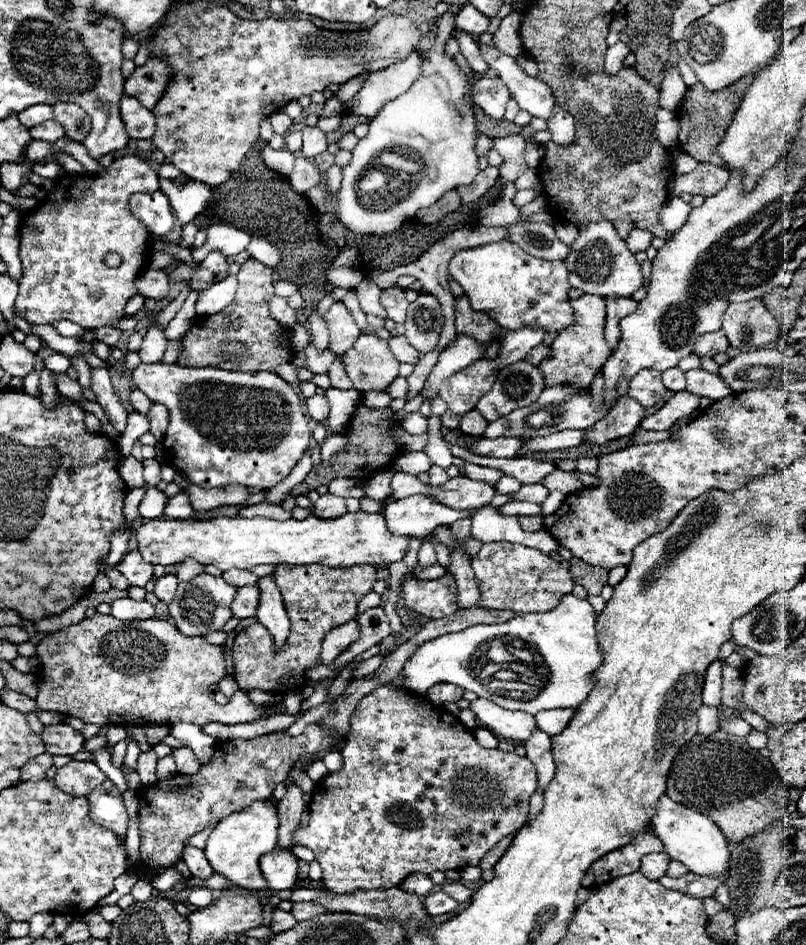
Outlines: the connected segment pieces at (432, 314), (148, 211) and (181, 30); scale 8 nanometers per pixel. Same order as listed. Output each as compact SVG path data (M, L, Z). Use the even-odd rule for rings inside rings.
M421 294L415 302L409 304L405 320L405 338L419 354L433 352L437 348L443 322L445 318L439 300L433 294Z
M145 192L145 194L133 194L129 200L131 212L139 222L145 224L149 232L155 232L157 236L167 236L175 224L175 216L171 212L171 204L167 196L157 192Z
M181 1L179 4L173 4L169 14L167 14L167 20L165 24L159 28L157 36L153 38L153 46L151 46L151 52L157 54L157 56L163 56L175 70L175 80L167 86L163 98L157 102L157 106L153 108L153 114L155 114L155 120L157 120L157 130L155 130L155 136L151 138L155 148L159 148L167 162L171 162L175 168L183 170L183 174L187 174L191 180L199 180L203 184L209 184L209 186L219 186L223 184L239 166L241 166L241 160L243 156L247 154L247 150L255 144L255 140L259 138L259 122L267 116L271 116L273 112L281 110L285 104L289 104L291 100L297 100L299 96L305 96L305 94L311 94L315 90L323 90L327 88L329 84L343 84L347 82L349 78L355 78L357 74L361 74L363 70L383 70L387 66L391 66L393 62L399 62L399 60L405 60L413 50L419 48L419 28L405 16L385 16L381 18L375 26L367 28L367 30L357 30L357 32L329 32L329 30L321 30L317 26L313 26L309 20L277 20L277 18L267 18L267 20L243 20L239 16L235 16L229 8L225 6L216 5L207 1Z

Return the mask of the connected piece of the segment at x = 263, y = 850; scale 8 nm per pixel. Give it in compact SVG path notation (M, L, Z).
M271 800L253 802L251 806L233 812L213 828L205 846L205 856L213 866L213 870L229 878L235 886L247 890L267 888L267 882L263 880L263 874L259 870L259 858L275 848L277 828L279 828L279 818L275 804Z

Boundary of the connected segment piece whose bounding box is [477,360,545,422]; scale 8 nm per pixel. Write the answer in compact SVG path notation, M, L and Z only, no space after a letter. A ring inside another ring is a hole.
M519 360L499 372L495 386L477 402L477 410L485 420L497 420L517 408L531 406L545 388L545 378L539 366Z

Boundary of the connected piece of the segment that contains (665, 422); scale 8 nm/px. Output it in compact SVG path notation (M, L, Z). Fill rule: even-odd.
M675 392L655 414L641 420L639 428L645 430L669 430L675 420L689 416L701 402L701 396L695 396L693 392Z

